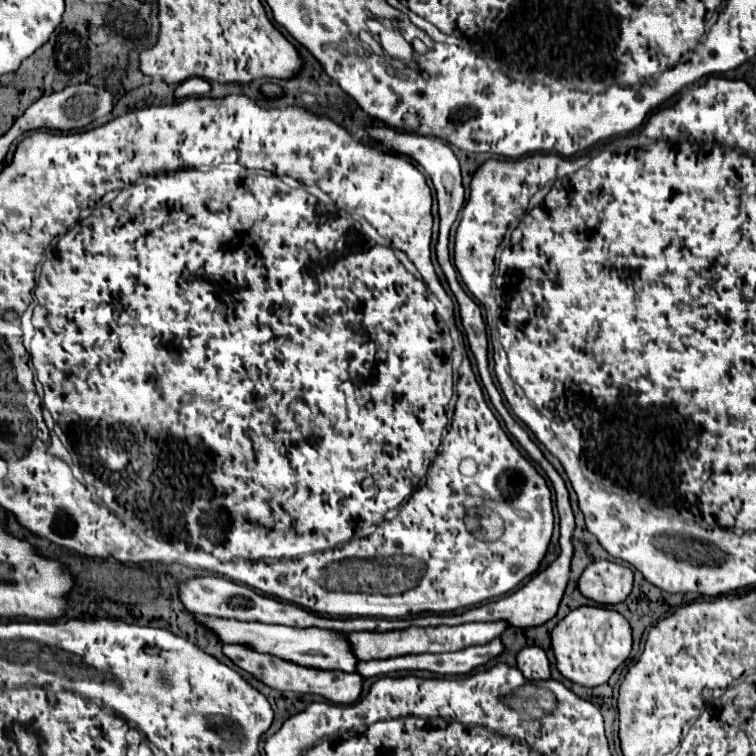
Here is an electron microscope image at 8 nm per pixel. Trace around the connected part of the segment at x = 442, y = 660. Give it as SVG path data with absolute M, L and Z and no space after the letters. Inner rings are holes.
M494 639L486 645L476 645L476 647L466 647L454 653L442 653L442 655L404 655L404 657L392 657L392 659L384 659L384 661L364 661L358 663L356 673L362 673L364 679L370 677L382 677L382 675L390 675L390 673L398 673L398 671L430 671L436 675L466 675L470 671L474 671L476 667L486 665L490 659L494 659L496 655L502 653L502 641Z

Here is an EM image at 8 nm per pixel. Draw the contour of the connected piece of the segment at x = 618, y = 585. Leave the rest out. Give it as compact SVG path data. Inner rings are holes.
M596 561L582 571L578 591L598 605L618 605L630 595L632 581L628 567L612 561Z

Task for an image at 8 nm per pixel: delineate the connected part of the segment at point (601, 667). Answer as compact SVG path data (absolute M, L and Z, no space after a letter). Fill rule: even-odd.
M578 607L570 611L552 629L552 651L556 669L572 683L584 687L598 687L610 679L618 665L626 661L632 649L632 631L628 621L612 609Z

